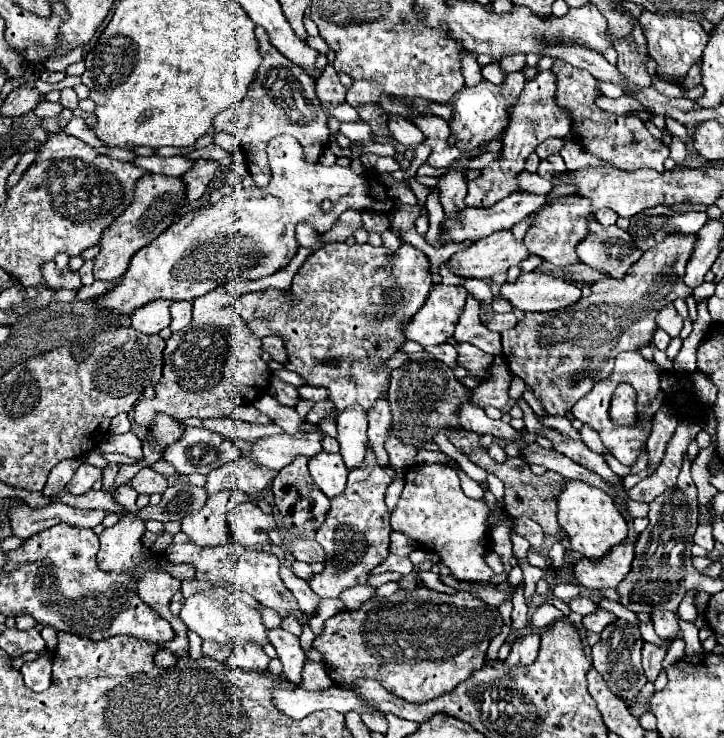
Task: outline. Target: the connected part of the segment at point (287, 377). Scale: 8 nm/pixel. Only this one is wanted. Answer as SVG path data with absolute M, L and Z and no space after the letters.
M286 369L273 371L273 375L284 382L294 385L297 388L305 384L304 380L302 380L302 378L298 376L298 374L296 374L295 372L290 372Z

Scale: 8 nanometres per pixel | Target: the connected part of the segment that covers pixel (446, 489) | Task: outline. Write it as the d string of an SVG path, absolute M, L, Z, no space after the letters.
M418 464L418 466L412 466L404 476L404 490L402 490L402 496L396 504L396 508L392 510L390 526L392 526L392 530L402 532L408 538L412 538L414 542L418 542L424 550L438 554L442 564L450 570L452 578L462 580L462 582L488 582L490 578L494 578L492 568L484 560L486 546L488 546L486 532L490 526L488 518L490 518L488 504L484 500L468 498L462 492L460 478L454 468L450 468L446 464Z

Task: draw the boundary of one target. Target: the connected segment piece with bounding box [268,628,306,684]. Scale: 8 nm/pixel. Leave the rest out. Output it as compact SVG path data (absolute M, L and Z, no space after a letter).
M276 628L276 630L268 630L268 640L276 648L278 658L282 660L286 678L290 682L298 684L300 682L300 668L302 668L304 658L306 658L298 636L294 636L282 628Z

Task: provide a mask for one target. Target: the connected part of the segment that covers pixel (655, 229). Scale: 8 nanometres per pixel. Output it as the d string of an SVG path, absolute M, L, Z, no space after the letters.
M684 212L684 214L638 214L630 218L630 236L642 252L654 248L672 232L696 234L708 220L706 212Z

